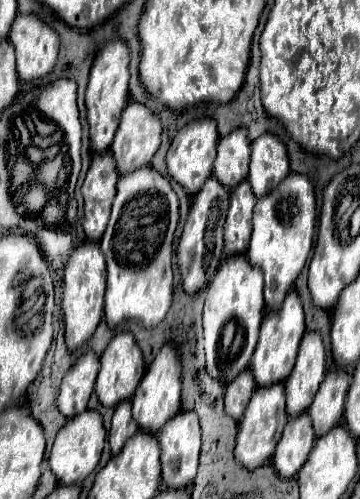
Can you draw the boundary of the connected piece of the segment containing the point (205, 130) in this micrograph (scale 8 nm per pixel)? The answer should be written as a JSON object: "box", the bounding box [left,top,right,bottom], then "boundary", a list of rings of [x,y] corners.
{"box":[166,118,218,196],"boundary":[[[204,118],[204,120],[194,120],[186,124],[172,140],[172,146],[166,154],[166,164],[168,164],[168,174],[182,184],[182,188],[194,196],[198,190],[204,186],[206,178],[212,176],[212,164],[216,158],[216,146],[218,146],[218,130],[216,130],[216,120]]]}

